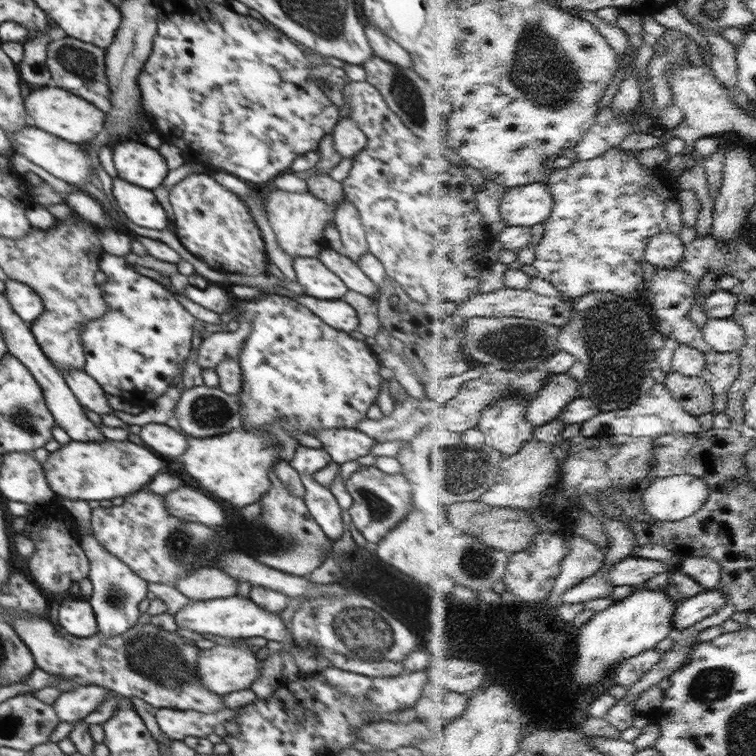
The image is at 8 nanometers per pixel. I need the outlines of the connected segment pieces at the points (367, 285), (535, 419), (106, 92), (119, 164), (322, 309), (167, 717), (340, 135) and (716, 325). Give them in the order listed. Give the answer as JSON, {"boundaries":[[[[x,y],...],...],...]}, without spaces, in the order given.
{"boundaries":[[[[320,248],[318,258],[328,269],[338,275],[344,284],[354,292],[360,292],[370,299],[378,298],[378,287],[372,282],[362,270],[356,261],[342,255],[339,252],[329,248]]],[[[568,373],[552,374],[548,385],[536,393],[528,408],[528,419],[538,428],[556,420],[564,408],[580,397],[582,382]]],[[[68,36],[50,42],[47,50],[47,65],[55,87],[92,103],[104,113],[110,112],[112,103],[109,81],[106,77],[105,52],[106,49]]],[[[125,139],[114,144],[111,151],[117,176],[133,185],[155,190],[164,183],[170,171],[158,149],[145,142]]],[[[296,288],[296,298],[298,303],[308,307],[316,316],[319,316],[328,326],[340,330],[345,333],[354,332],[358,330],[358,315],[356,315],[356,310],[343,299],[336,300],[324,300],[317,299],[304,294],[303,292],[298,292]]],[[[160,708],[155,716],[163,734],[172,740],[183,740],[186,736],[207,738],[218,724],[225,724],[240,713],[240,708],[224,708],[215,714],[202,713],[196,710],[176,710]]],[[[342,117],[331,133],[334,148],[342,155],[342,158],[354,158],[356,153],[360,152],[368,142],[366,134],[350,117]]],[[[711,318],[703,333],[718,352],[740,351],[748,344],[747,330],[734,318]]]]}

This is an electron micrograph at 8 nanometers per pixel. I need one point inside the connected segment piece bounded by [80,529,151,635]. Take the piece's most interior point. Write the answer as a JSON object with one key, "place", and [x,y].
{"place":[118,597]}

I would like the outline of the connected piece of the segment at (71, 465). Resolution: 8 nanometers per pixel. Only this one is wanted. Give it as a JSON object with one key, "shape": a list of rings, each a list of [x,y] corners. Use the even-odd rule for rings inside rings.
{"shape":[[[71,441],[49,454],[43,471],[49,488],[59,498],[71,500],[112,500],[126,497],[146,488],[164,468],[160,456],[150,448],[130,441],[78,442]]]}

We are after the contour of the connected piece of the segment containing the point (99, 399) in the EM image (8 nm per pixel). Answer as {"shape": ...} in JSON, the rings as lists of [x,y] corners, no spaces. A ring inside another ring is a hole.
{"shape":[[[68,369],[62,372],[66,384],[78,399],[78,402],[86,409],[90,409],[100,416],[110,413],[114,409],[110,406],[106,392],[102,387],[83,369]]]}

